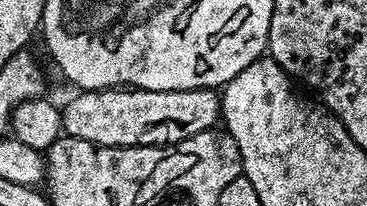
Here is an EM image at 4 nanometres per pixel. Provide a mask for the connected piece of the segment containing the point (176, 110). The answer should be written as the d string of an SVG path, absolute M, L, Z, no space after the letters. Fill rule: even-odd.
M119 86L102 88L99 92L79 91L65 105L61 105L63 133L84 142L92 142L97 148L135 148L136 146L161 146L175 144L192 134L211 131L214 123L219 123L222 115L222 102L219 93L213 88L196 90L144 90Z

